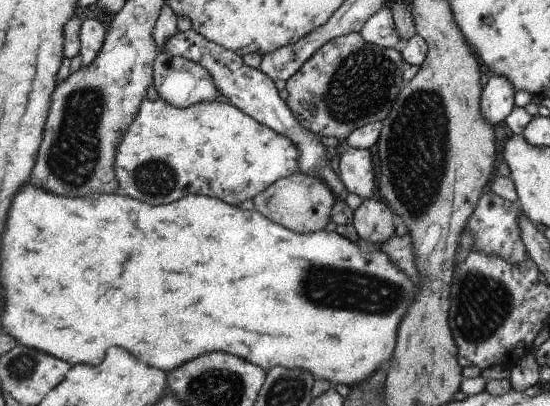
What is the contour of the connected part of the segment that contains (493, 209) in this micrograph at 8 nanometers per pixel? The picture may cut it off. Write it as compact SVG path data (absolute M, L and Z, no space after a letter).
M490 190L485 191L483 197L479 199L477 207L471 217L467 219L467 230L473 235L473 243L471 243L470 253L489 253L489 255L497 255L501 259L507 259L511 265L519 265L521 261L529 259L527 249L521 241L521 229L519 229L519 217L527 217L523 207L517 202L517 205L499 197L497 193Z

